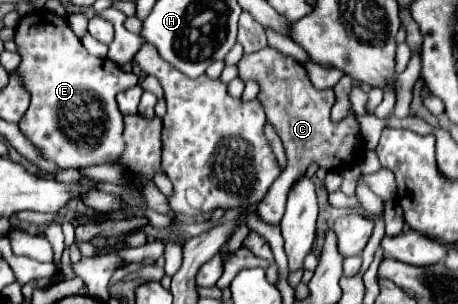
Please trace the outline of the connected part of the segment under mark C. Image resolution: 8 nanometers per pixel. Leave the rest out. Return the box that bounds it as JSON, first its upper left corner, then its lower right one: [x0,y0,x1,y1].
[237,46,361,224]

